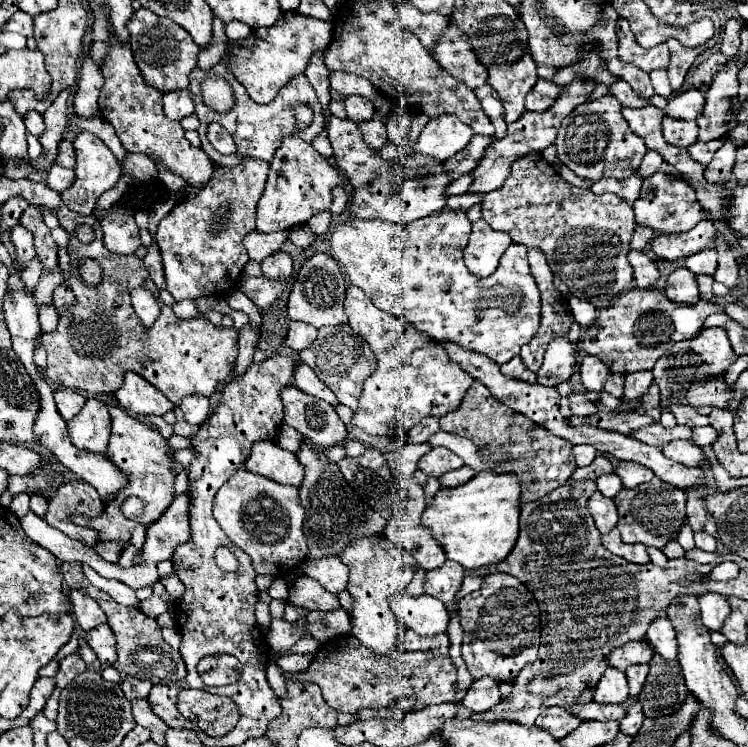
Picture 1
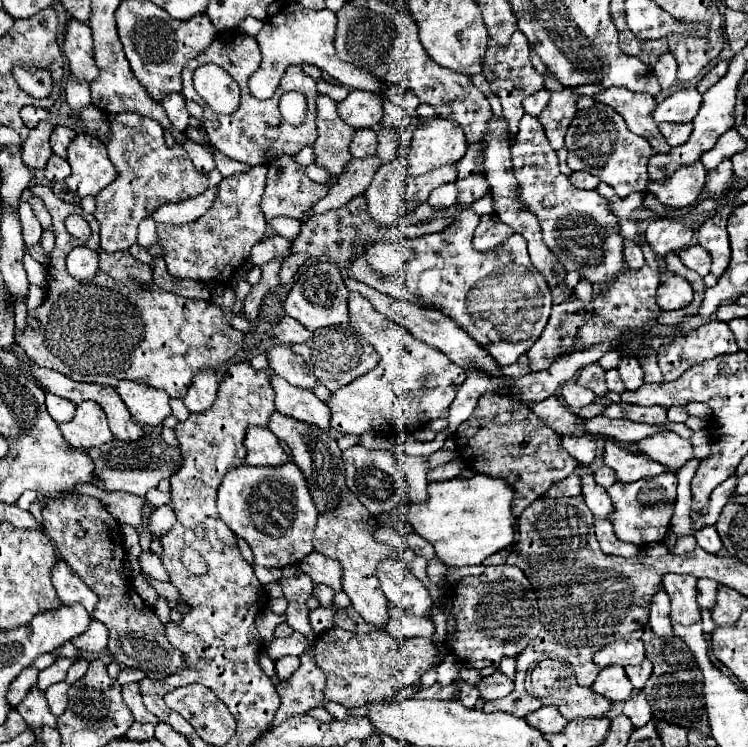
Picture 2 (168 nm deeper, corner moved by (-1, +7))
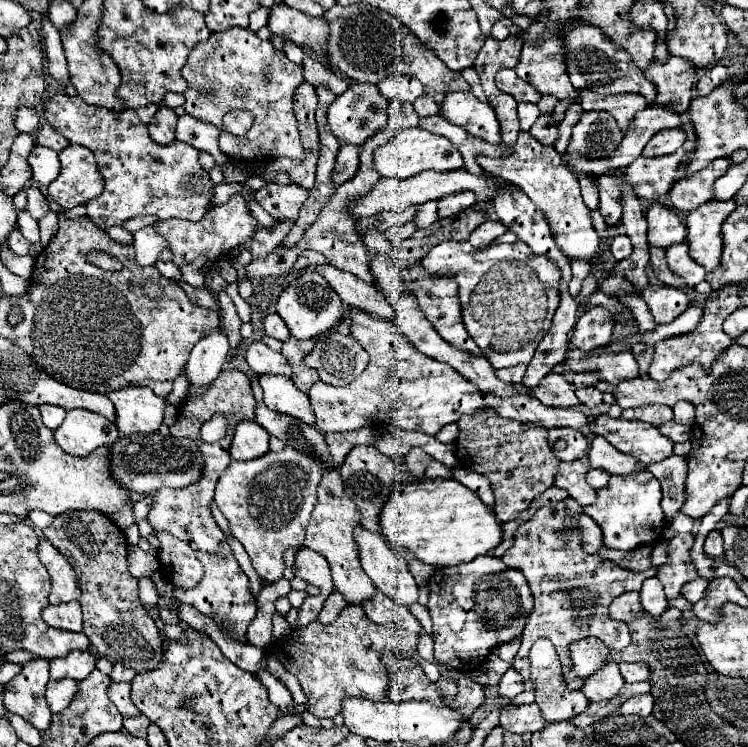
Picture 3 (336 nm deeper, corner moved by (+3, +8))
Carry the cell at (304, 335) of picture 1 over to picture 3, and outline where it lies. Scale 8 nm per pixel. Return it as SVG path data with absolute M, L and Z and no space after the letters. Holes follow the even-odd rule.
M277 313L267 315L267 317L263 319L263 325L265 325L265 333L267 333L269 337L275 337L275 339L279 339L279 341L285 341L285 339L291 337L291 335L289 335L289 329L285 327L283 319L281 319Z

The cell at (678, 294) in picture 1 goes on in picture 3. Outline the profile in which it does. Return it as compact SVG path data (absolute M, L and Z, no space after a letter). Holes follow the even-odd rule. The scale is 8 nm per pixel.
M665 285L643 287L641 297L645 299L645 303L653 315L655 325L671 323L673 319L677 319L677 315L681 315L689 307L689 297L683 291L665 287Z

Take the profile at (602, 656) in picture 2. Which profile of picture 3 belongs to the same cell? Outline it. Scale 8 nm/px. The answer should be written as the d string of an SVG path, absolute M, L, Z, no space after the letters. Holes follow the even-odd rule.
M589 636L571 643L571 663L577 677L589 677L599 667L605 665L605 655L609 653L607 646L597 637Z

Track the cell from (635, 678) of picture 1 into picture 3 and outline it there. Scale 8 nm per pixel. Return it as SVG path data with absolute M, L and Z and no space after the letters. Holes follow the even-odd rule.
M619 663L619 667L621 667L621 675L627 683L649 679L649 669L645 663Z

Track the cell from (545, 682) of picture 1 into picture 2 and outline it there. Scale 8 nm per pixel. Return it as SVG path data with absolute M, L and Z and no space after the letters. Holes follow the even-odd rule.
M543 660L533 670L528 670L525 678L525 688L529 689L531 696L537 696L543 704L553 704L567 720L575 718L599 718L607 716L611 710L611 700L601 694L595 694L591 688L581 688L573 680L565 678L563 668L557 660Z

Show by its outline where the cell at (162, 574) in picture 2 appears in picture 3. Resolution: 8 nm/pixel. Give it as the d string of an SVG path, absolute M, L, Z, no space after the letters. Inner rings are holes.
M129 545L127 565L133 577L149 577L153 571L159 569L157 557L153 553L145 553L139 545Z

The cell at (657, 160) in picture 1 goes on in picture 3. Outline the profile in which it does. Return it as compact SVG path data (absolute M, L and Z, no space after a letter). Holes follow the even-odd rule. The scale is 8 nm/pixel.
M721 157L721 159L711 161L705 169L679 179L667 195L669 207L673 207L675 211L687 213L687 211L697 209L701 203L711 201L715 179L725 175L727 169L729 169L729 159Z

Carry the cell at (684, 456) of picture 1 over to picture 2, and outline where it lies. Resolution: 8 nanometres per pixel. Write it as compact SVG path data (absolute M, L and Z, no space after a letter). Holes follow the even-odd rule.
M665 430L657 436L649 436L649 440L639 440L637 446L645 456L665 464L665 468L671 472L677 472L693 458L693 444L671 430Z

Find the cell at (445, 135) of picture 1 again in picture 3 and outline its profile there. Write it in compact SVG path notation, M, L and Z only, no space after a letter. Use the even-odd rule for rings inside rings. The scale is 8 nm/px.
M411 127L411 129L399 131L391 141L387 141L383 147L375 149L373 161L375 161L375 169L381 177L397 177L397 179L409 179L425 169L453 171L453 169L463 167L463 157L451 141L447 141L441 135L429 133L427 129L421 129L421 127Z

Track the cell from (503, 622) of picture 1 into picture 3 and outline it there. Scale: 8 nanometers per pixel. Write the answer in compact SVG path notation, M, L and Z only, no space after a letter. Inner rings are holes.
M480 555L468 563L439 567L429 579L429 613L433 621L435 661L455 671L475 671L495 645L521 635L529 611L531 591L521 571L507 567L500 558Z

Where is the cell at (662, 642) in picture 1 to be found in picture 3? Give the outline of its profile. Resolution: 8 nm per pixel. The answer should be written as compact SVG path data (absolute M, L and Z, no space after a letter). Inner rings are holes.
M649 577L643 581L643 587L639 591L641 605L647 613L653 617L659 617L667 609L667 597L663 591L663 585L657 581L657 577Z

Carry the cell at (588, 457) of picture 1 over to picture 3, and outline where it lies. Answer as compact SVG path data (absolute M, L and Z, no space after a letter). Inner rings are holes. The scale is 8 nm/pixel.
M555 429L553 433L549 433L549 441L553 443L553 453L567 463L583 459L589 449L587 437L581 431L573 429Z

